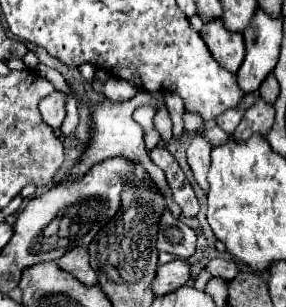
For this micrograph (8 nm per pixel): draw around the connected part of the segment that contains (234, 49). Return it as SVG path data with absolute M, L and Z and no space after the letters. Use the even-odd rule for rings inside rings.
M214 19L206 23L200 31L202 39L206 41L212 57L230 73L236 73L244 61L244 37L242 33L228 31L222 19Z

